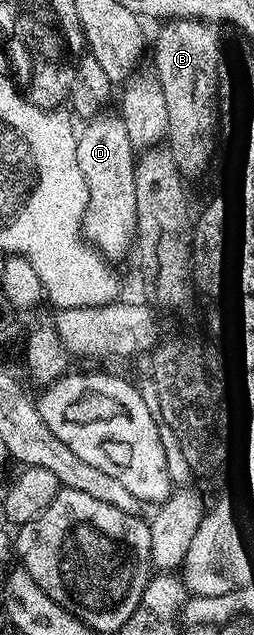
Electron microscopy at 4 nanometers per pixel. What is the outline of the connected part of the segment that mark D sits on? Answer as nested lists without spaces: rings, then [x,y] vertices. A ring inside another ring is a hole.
[[[119,113],[100,114],[92,118],[84,126],[81,134],[77,133],[74,138],[74,149],[76,152],[76,164],[78,172],[84,181],[86,197],[84,199],[84,212],[80,219],[79,229],[87,245],[100,251],[105,259],[113,260],[125,253],[129,248],[130,235],[133,229],[134,200],[132,199],[132,183],[130,181],[130,158],[128,150],[130,143],[124,133],[124,122]]]

